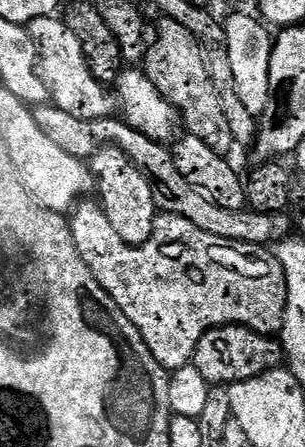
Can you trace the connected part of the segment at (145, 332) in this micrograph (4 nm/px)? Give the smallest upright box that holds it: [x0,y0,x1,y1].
[68,202,288,370]

